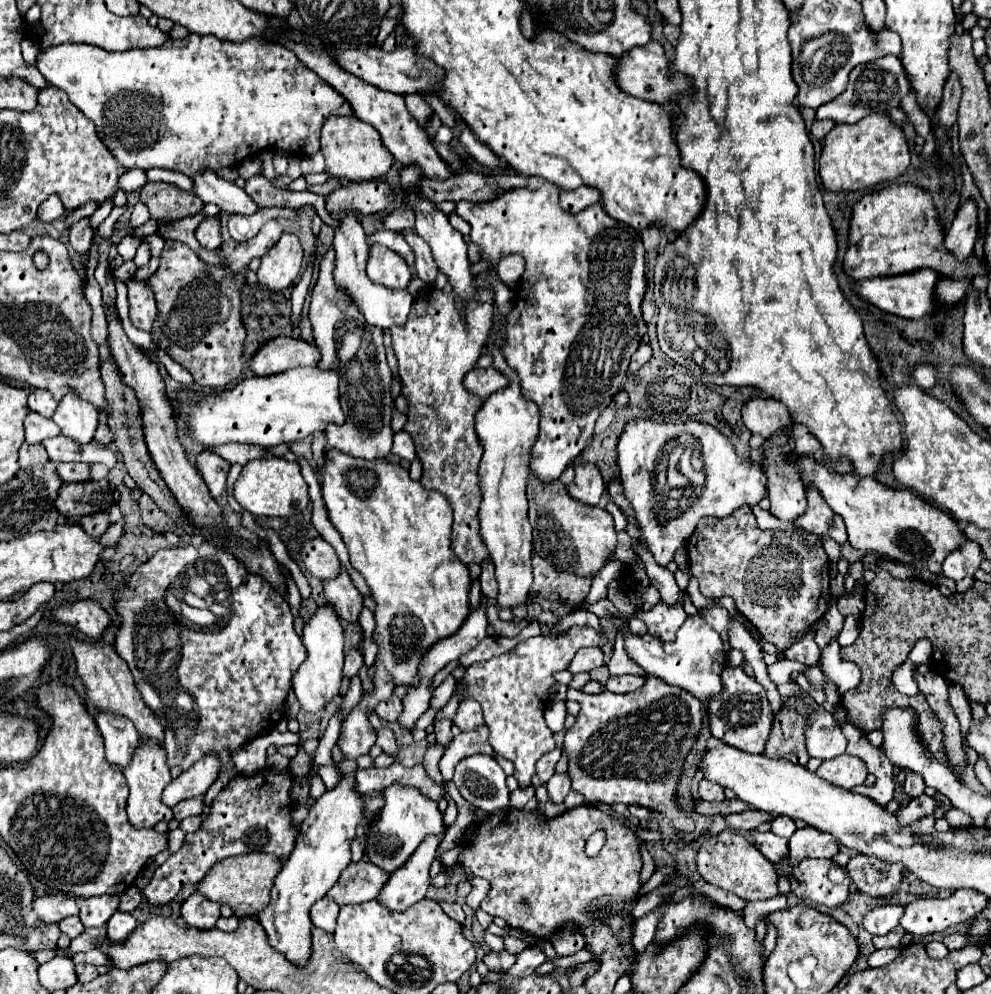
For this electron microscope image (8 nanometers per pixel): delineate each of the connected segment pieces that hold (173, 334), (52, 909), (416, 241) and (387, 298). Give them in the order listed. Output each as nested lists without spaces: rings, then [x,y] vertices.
[[[270,220],[252,240],[230,240],[222,244],[220,250],[230,264],[226,270],[206,264],[182,242],[166,240],[160,268],[152,278],[148,278],[158,304],[152,338],[156,348],[164,350],[172,360],[192,372],[196,384],[216,390],[234,382],[242,374],[246,330],[240,316],[240,290],[246,282],[244,268],[252,258],[264,256],[282,232],[282,224],[278,220]]]
[[[66,894],[36,898],[32,906],[34,906],[34,912],[40,916],[40,920],[48,924],[56,924],[62,918],[76,914],[76,898]]]
[[[402,230],[402,236],[404,240],[408,242],[408,246],[414,250],[416,254],[416,274],[420,280],[432,284],[436,274],[438,274],[438,268],[434,264],[434,258],[432,258],[432,252],[430,252],[430,246],[416,234],[416,230]]]
[[[348,212],[342,220],[340,226],[334,232],[334,250],[336,250],[336,270],[334,270],[334,278],[338,282],[340,288],[344,288],[352,300],[358,304],[358,308],[362,310],[366,322],[378,326],[378,328],[390,328],[394,324],[404,324],[410,312],[410,306],[414,302],[414,298],[408,294],[408,290],[392,290],[386,288],[382,284],[374,284],[368,276],[366,276],[366,260],[368,260],[368,244],[366,244],[366,234],[362,230],[362,224],[358,222],[358,218]]]

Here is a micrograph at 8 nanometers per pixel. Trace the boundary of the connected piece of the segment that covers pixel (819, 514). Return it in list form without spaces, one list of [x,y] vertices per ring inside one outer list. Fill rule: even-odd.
[[[806,486],[806,500],[808,500],[808,508],[796,520],[796,526],[800,526],[806,532],[812,532],[816,536],[826,534],[832,540],[836,540],[838,544],[844,544],[848,540],[848,534],[846,534],[842,516],[834,514],[830,510],[830,506],[822,500],[822,494],[812,486]]]

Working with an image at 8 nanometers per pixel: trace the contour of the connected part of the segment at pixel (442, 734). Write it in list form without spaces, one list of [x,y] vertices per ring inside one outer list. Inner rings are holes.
[[[446,718],[434,720],[434,736],[436,736],[438,744],[442,744],[442,746],[450,744],[450,740],[452,740],[450,726],[452,726],[452,720],[446,720]]]

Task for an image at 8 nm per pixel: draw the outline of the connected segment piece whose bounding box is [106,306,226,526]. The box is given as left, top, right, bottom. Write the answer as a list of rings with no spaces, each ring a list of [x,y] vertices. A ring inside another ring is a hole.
[[[110,306],[106,320],[108,320],[108,348],[112,354],[112,360],[118,368],[118,374],[122,376],[122,382],[126,386],[130,386],[138,398],[140,418],[142,418],[142,428],[144,428],[144,440],[146,440],[148,452],[152,456],[152,462],[156,464],[164,482],[168,484],[168,488],[176,496],[178,504],[186,510],[186,514],[192,522],[196,522],[198,526],[210,526],[210,524],[212,526],[226,526],[226,522],[220,514],[220,506],[210,496],[210,492],[208,492],[204,480],[200,478],[198,470],[194,468],[194,464],[188,462],[186,452],[178,440],[178,426],[174,420],[174,410],[172,410],[172,404],[166,396],[166,386],[164,386],[164,380],[158,372],[158,366],[150,360],[150,356],[142,348],[138,348],[136,344],[132,344],[128,340],[128,336],[122,330],[122,324],[118,320],[116,306]]]

